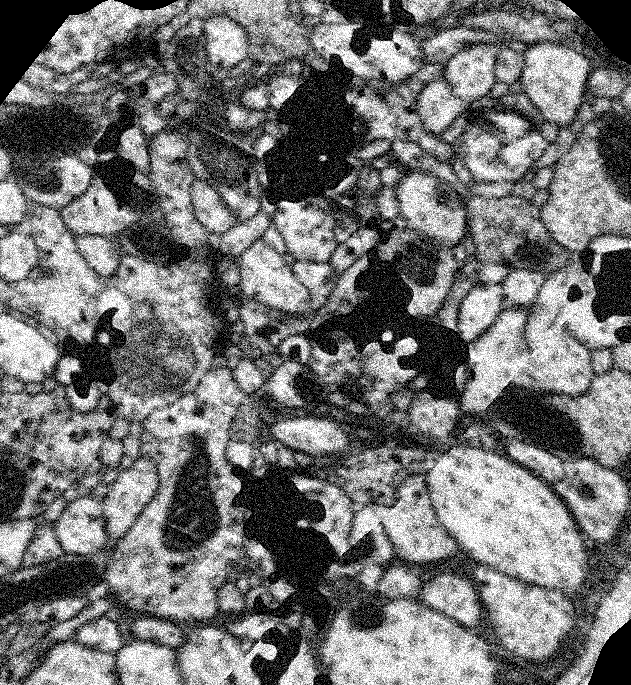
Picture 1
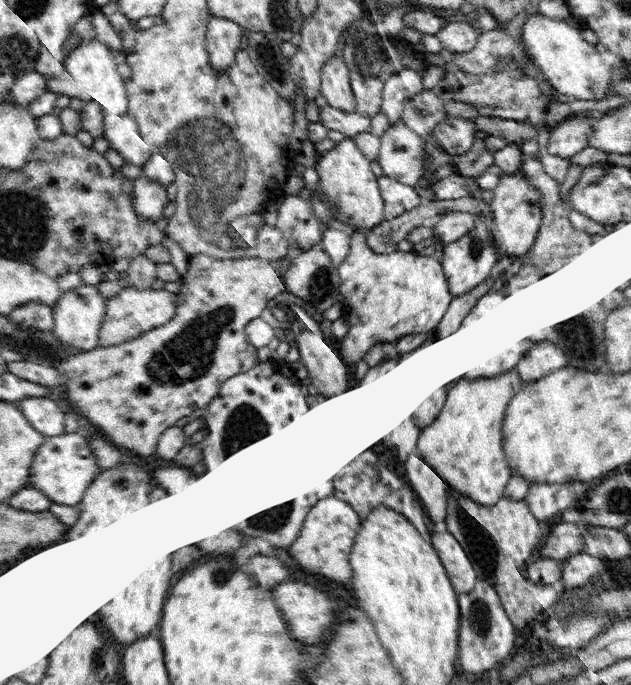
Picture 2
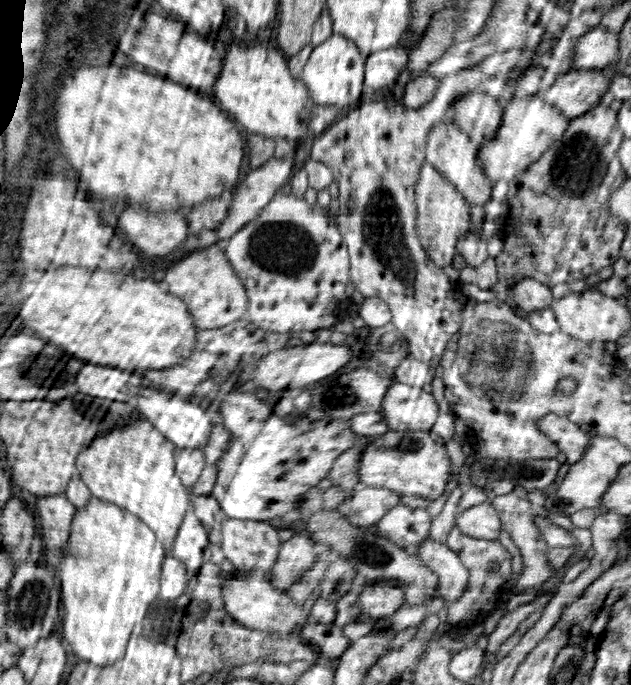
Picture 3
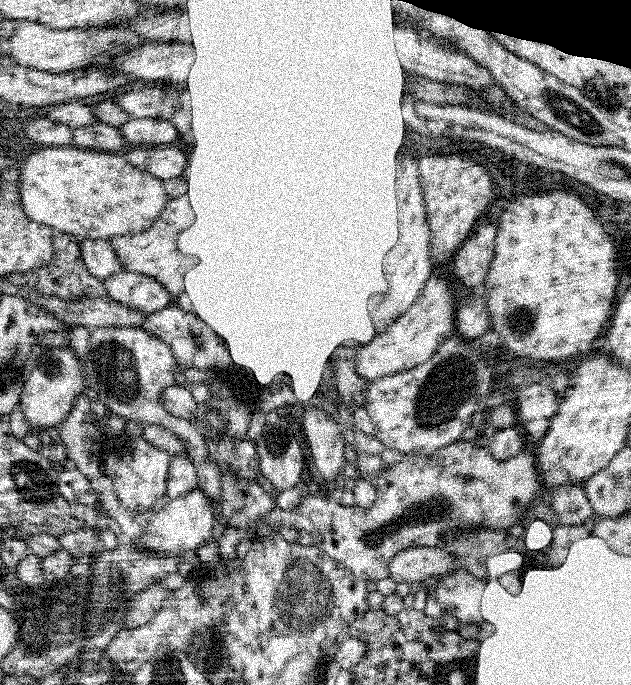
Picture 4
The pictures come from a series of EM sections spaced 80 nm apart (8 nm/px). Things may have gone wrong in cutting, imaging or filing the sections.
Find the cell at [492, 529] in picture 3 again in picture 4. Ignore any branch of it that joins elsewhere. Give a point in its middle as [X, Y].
[147, 602]

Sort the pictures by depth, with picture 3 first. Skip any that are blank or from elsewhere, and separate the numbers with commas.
3, 2, 1, 4

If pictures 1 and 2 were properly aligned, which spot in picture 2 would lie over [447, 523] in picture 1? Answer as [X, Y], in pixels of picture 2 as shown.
[354, 552]

